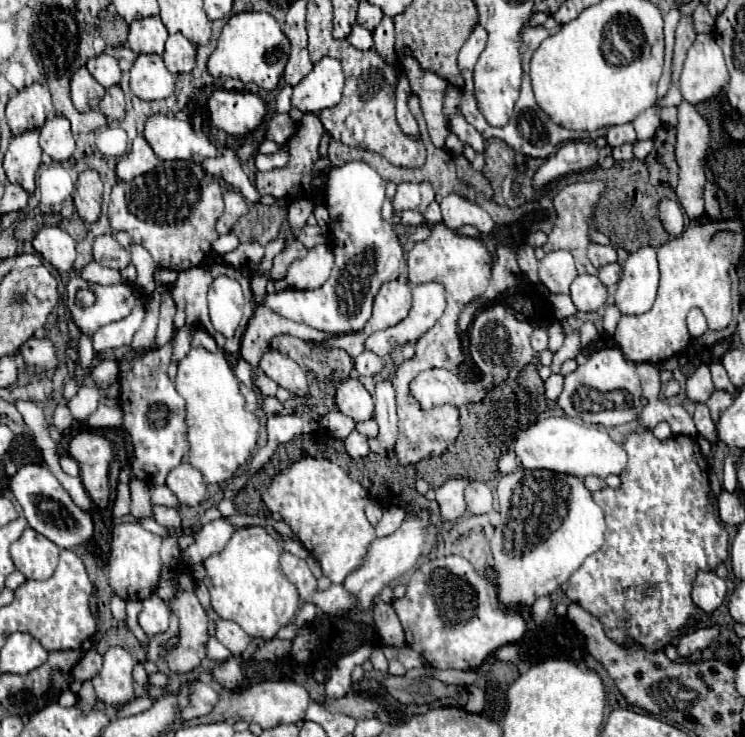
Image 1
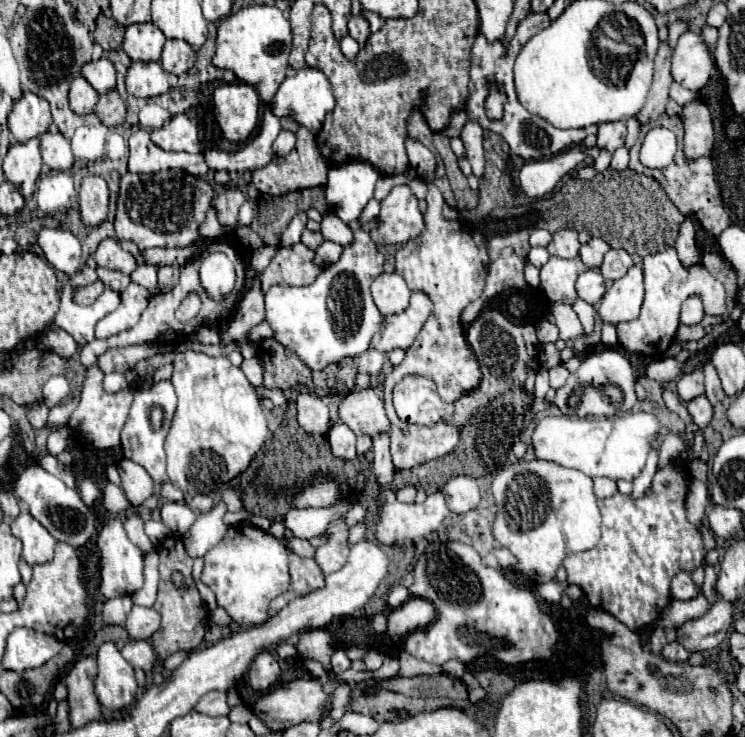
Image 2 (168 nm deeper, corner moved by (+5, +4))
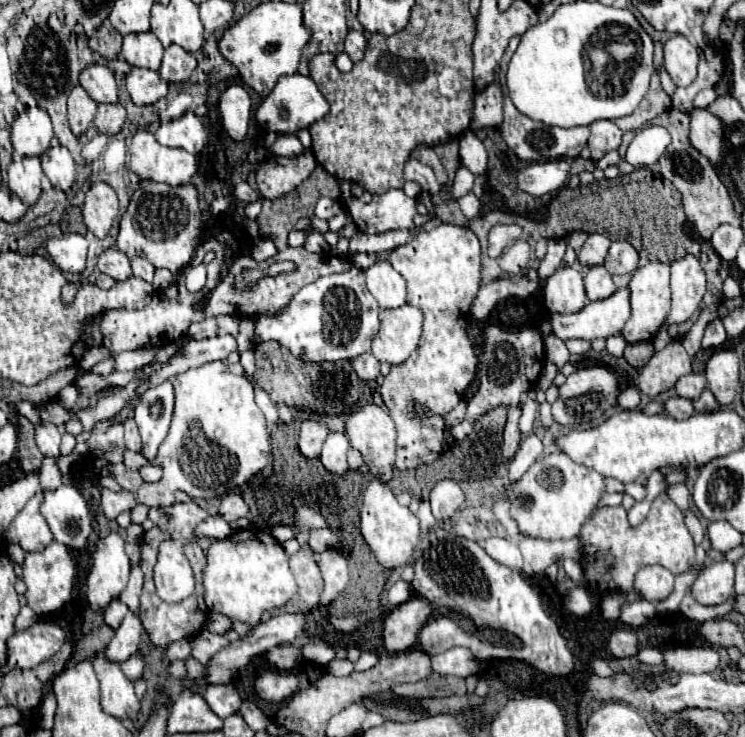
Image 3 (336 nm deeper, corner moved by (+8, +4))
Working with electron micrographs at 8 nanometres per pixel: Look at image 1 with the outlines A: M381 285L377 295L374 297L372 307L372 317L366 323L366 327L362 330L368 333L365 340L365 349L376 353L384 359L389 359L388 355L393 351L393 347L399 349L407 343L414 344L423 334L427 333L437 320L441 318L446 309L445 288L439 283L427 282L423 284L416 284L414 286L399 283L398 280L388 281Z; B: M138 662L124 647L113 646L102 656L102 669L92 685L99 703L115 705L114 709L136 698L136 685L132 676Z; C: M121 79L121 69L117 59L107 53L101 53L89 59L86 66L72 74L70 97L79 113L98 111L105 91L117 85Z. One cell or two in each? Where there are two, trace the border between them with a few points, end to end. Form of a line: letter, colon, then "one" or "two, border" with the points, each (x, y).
A: two, border (412, 286), (411, 306), (408, 313), (395, 324), (368, 334)
B: one
C: two, border (86, 65), (88, 72), (105, 90)

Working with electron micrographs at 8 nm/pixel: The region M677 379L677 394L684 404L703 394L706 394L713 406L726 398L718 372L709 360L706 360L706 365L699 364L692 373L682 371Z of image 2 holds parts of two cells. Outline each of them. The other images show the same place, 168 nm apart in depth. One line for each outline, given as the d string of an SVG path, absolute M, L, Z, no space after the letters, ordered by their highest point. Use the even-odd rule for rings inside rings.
M706 360L706 365L702 363L703 373L705 375L705 394L710 400L713 406L716 403L725 400L725 392L723 391L720 377L716 369L712 365L711 361Z
M699 364L698 369L694 369L692 373L686 373L686 370L682 371L677 379L677 394L684 404L705 394L705 375L702 365Z

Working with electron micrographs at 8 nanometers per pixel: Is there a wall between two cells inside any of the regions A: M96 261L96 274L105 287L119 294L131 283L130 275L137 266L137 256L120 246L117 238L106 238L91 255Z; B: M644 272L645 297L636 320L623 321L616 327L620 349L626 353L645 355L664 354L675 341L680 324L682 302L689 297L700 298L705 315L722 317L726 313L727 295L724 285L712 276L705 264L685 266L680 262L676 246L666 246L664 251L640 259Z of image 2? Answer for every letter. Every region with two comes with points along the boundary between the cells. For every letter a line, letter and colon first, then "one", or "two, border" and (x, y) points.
A: two, border (98, 266), (120, 270), (129, 276)
B: one

